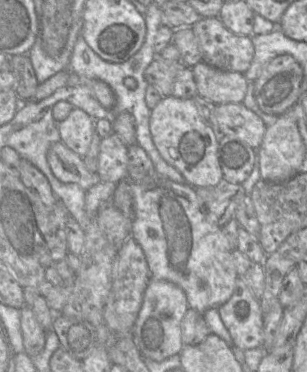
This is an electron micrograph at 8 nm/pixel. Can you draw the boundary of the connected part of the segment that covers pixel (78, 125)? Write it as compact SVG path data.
M74 108L67 118L57 123L62 141L69 149L85 157L93 139L94 123L86 112Z

